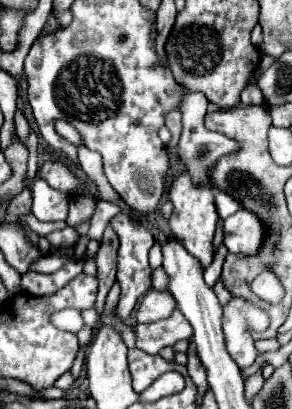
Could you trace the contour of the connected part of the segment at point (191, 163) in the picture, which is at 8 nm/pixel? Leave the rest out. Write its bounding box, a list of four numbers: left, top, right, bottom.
[178,92,240,182]

